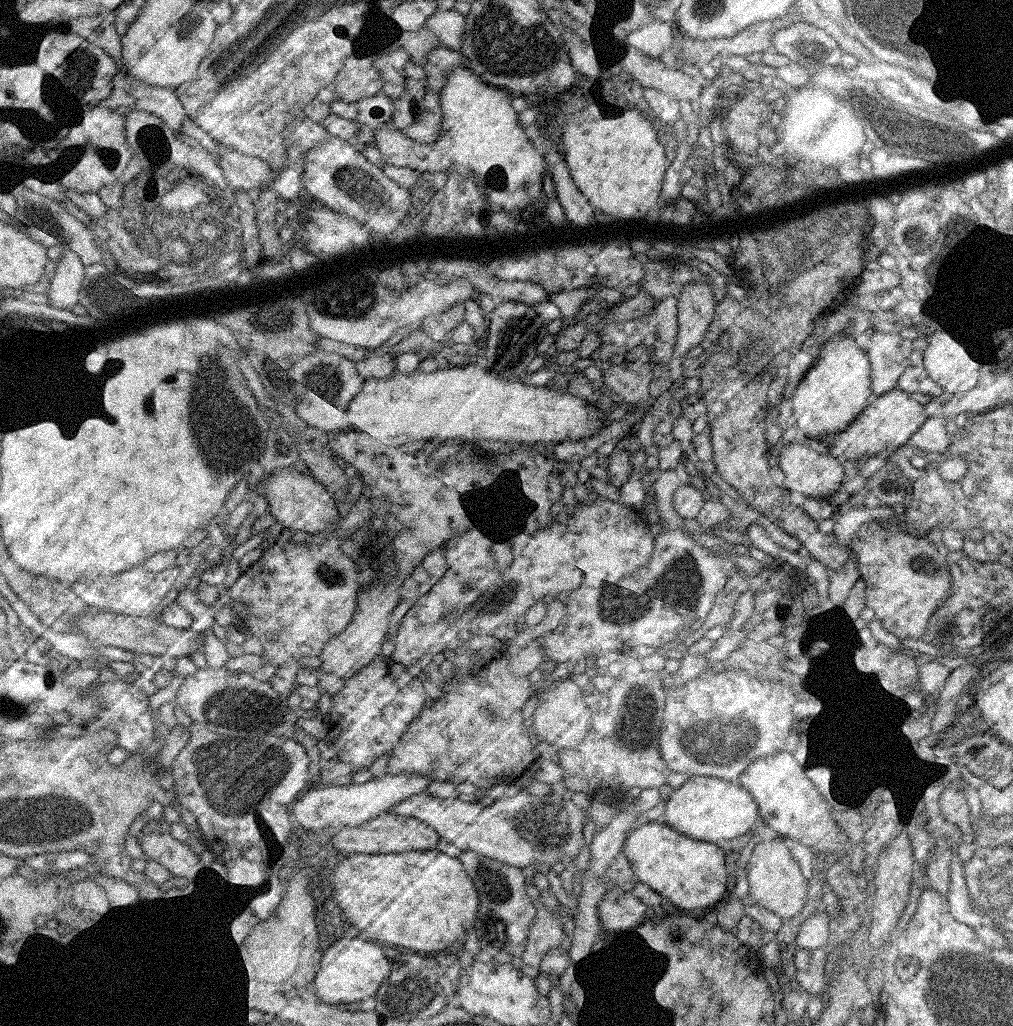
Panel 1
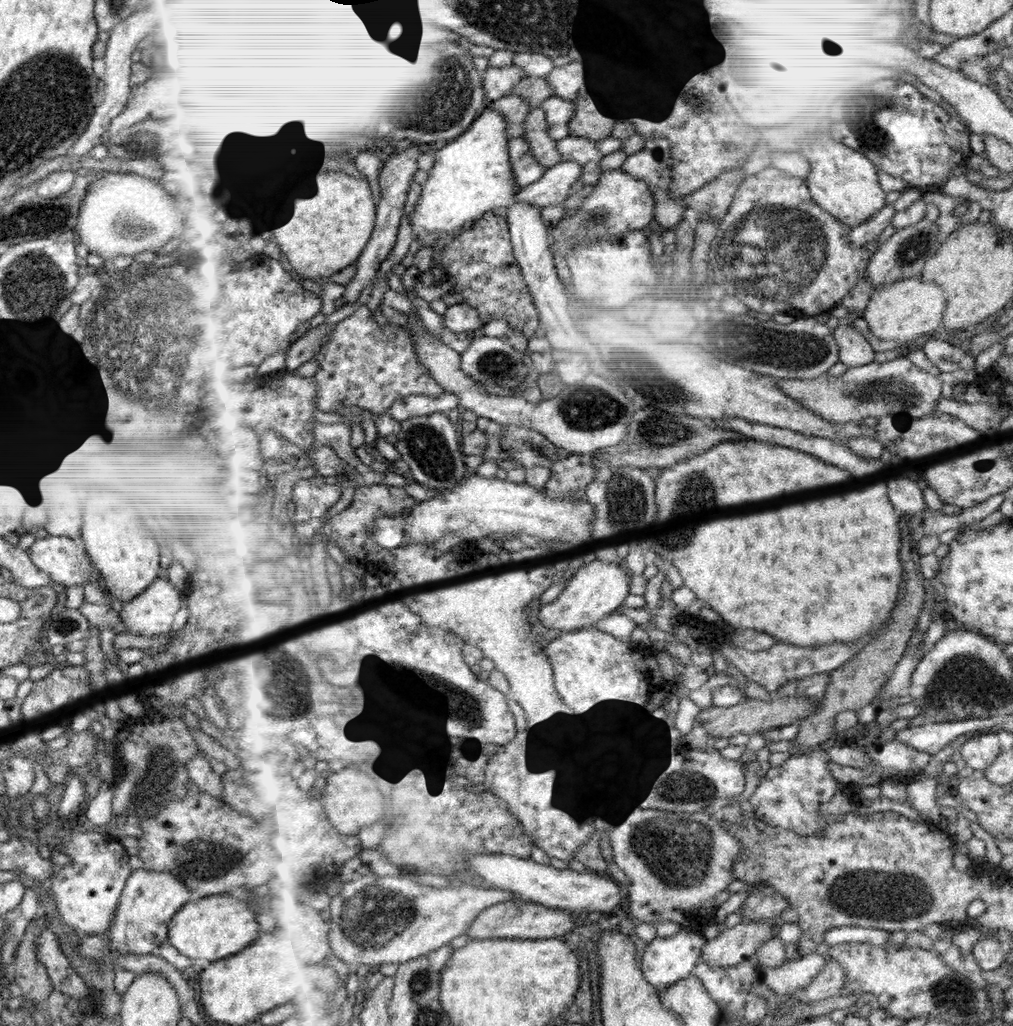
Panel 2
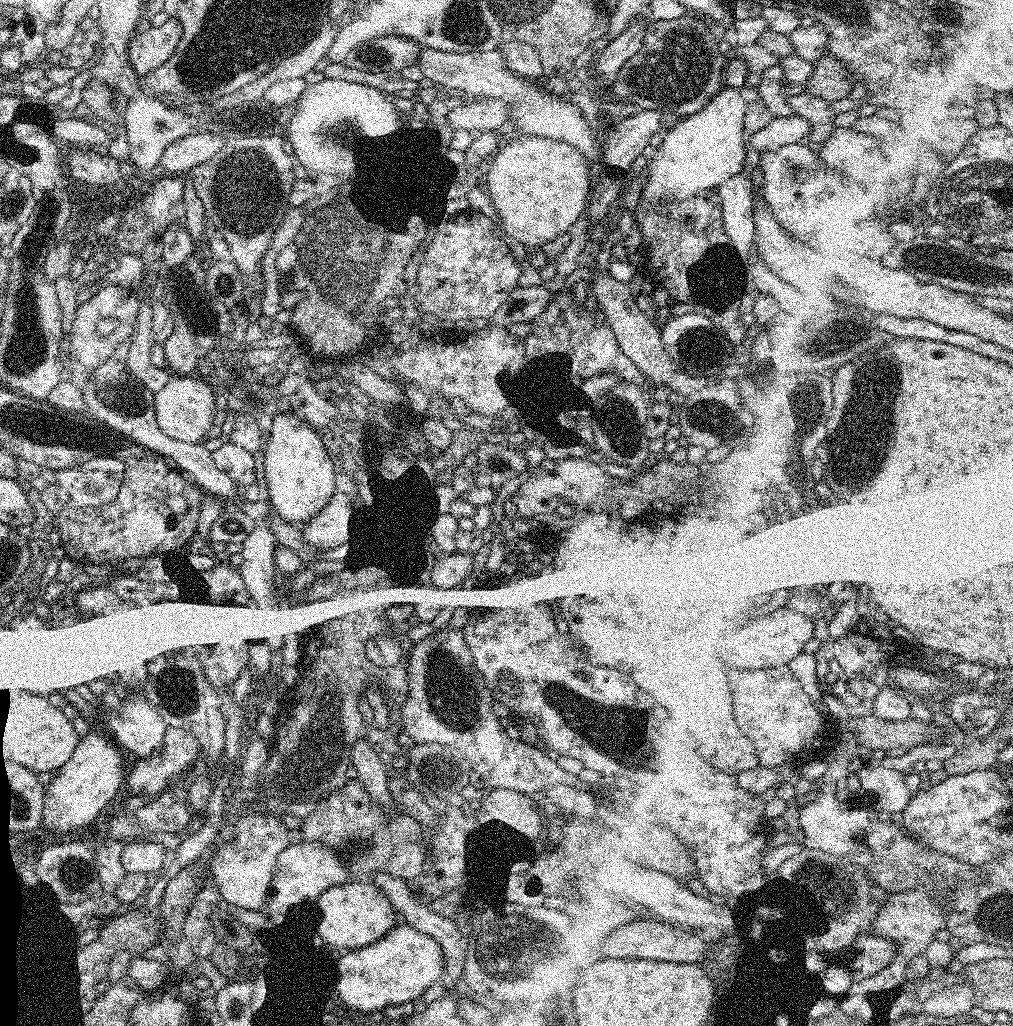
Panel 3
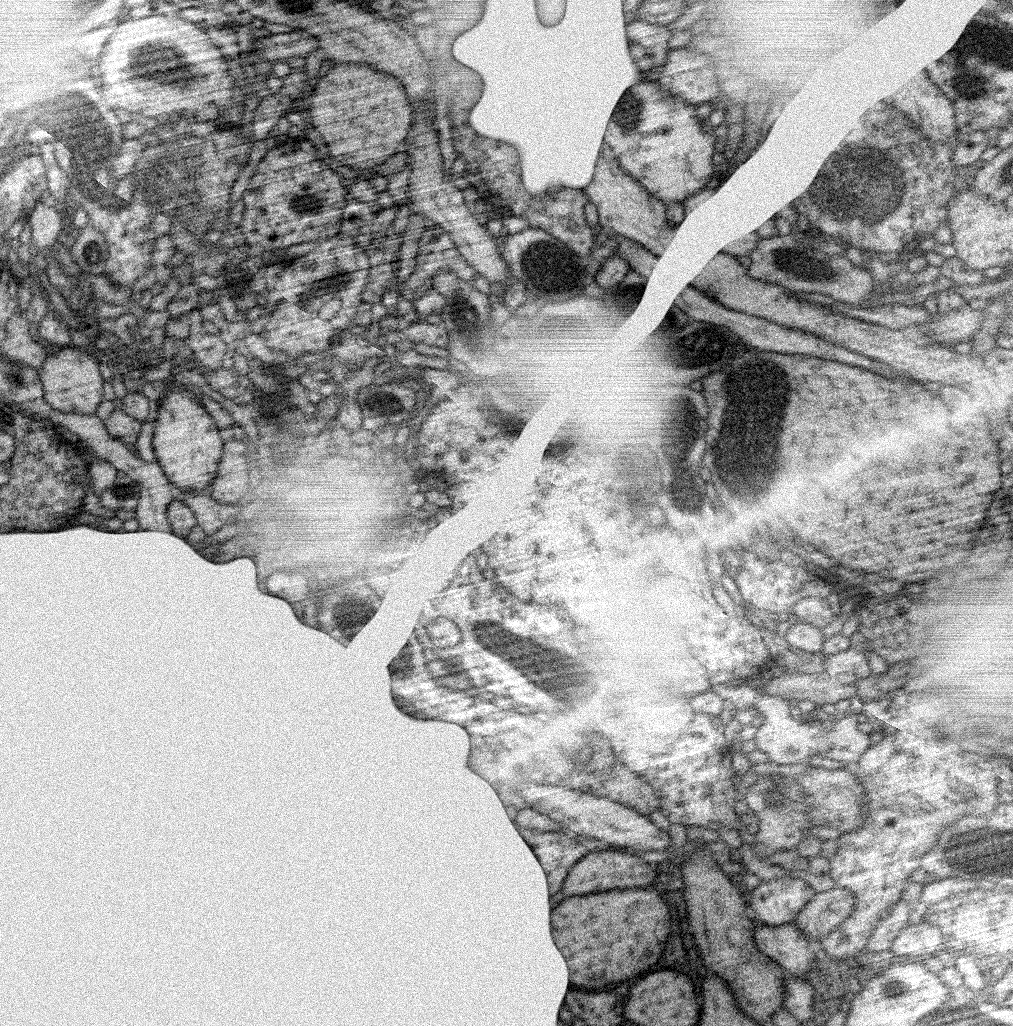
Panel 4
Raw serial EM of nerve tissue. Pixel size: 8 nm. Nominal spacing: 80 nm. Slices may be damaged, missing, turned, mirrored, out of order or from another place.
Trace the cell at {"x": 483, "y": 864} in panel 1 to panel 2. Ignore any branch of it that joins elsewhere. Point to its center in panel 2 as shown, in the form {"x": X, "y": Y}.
{"x": 415, "y": 1015}

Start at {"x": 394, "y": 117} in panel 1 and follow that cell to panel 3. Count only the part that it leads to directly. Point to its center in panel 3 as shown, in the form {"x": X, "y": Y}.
{"x": 773, "y": 82}

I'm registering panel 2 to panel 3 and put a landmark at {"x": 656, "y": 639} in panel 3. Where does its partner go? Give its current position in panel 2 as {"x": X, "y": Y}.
{"x": 474, "y": 596}

